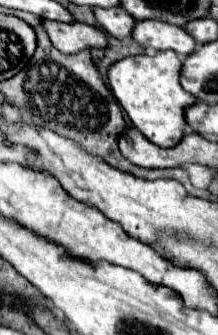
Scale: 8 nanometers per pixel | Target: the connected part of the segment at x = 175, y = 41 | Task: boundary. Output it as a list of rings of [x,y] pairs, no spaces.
[[[140,20],[134,26],[132,40],[142,44],[144,48],[154,50],[174,50],[182,58],[190,56],[190,52],[196,50],[196,40],[180,26],[166,24],[160,20]]]

